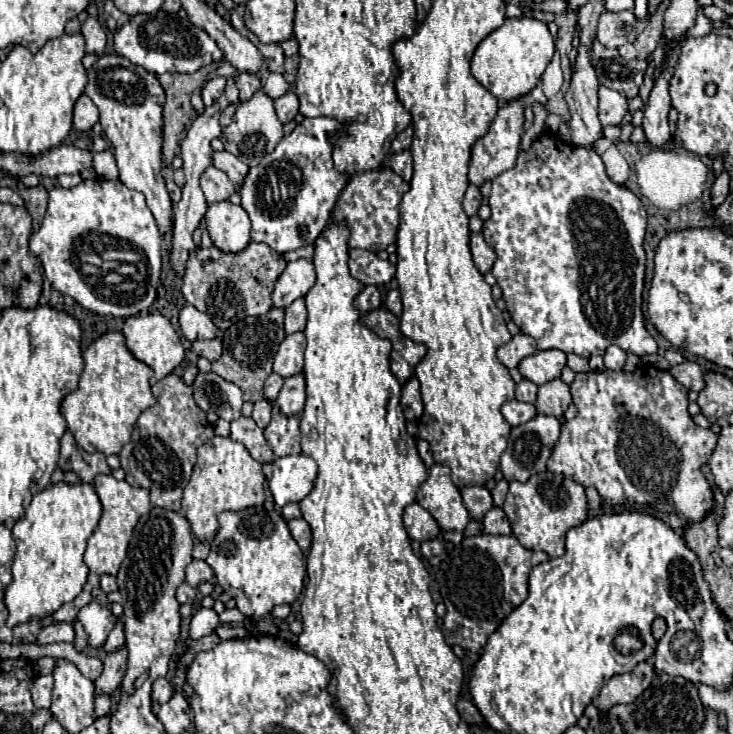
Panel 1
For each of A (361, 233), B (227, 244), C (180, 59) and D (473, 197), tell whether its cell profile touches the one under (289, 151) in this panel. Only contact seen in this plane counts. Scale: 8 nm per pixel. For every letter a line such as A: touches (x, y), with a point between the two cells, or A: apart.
A: touches (338, 199)
B: touches (249, 219)
C: apart
D: apart

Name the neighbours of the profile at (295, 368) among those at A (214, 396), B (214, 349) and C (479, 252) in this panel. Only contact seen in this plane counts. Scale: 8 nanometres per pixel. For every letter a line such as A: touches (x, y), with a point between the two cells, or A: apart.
A: apart
B: apart
C: apart

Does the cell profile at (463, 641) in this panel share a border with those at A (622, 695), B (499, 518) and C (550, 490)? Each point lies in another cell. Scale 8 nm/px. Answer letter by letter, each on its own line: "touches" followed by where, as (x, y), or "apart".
A: apart
B: touches (496, 534)
C: touches (529, 548)

